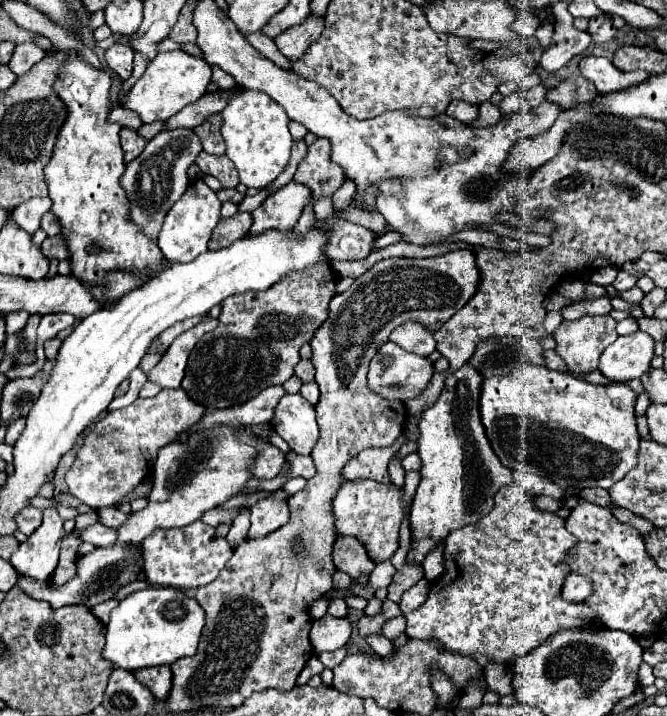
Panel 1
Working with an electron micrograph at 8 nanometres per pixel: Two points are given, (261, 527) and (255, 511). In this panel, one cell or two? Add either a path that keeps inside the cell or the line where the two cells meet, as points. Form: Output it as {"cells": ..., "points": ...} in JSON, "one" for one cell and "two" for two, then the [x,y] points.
{"cells":"one","points":[[258,526]]}

